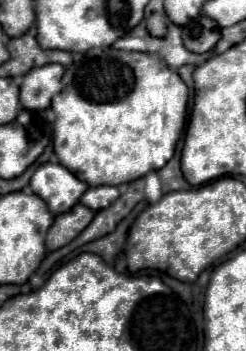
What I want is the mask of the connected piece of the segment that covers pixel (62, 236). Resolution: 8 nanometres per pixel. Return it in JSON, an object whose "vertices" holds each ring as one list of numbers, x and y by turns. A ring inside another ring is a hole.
{"vertices":[[77,203,71,211,57,215,47,231,47,239,45,239,47,251,55,251,71,243,93,221,93,217,95,213,89,207,83,207,81,203]]}

